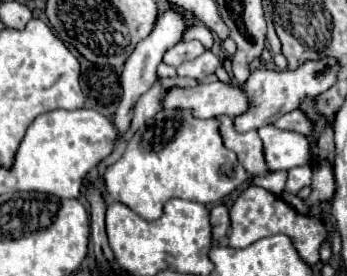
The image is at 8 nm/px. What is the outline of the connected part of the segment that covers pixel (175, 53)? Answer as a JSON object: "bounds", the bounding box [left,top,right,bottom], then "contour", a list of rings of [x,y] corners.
{"bounds":[163,41,207,67],"contour":[[[189,41],[189,43],[177,43],[175,47],[171,47],[167,53],[165,53],[165,57],[163,57],[163,61],[167,63],[167,65],[173,65],[173,67],[179,67],[183,61],[189,61],[189,59],[195,59],[195,57],[199,57],[201,53],[205,53],[207,49],[199,43],[199,41]]]}

